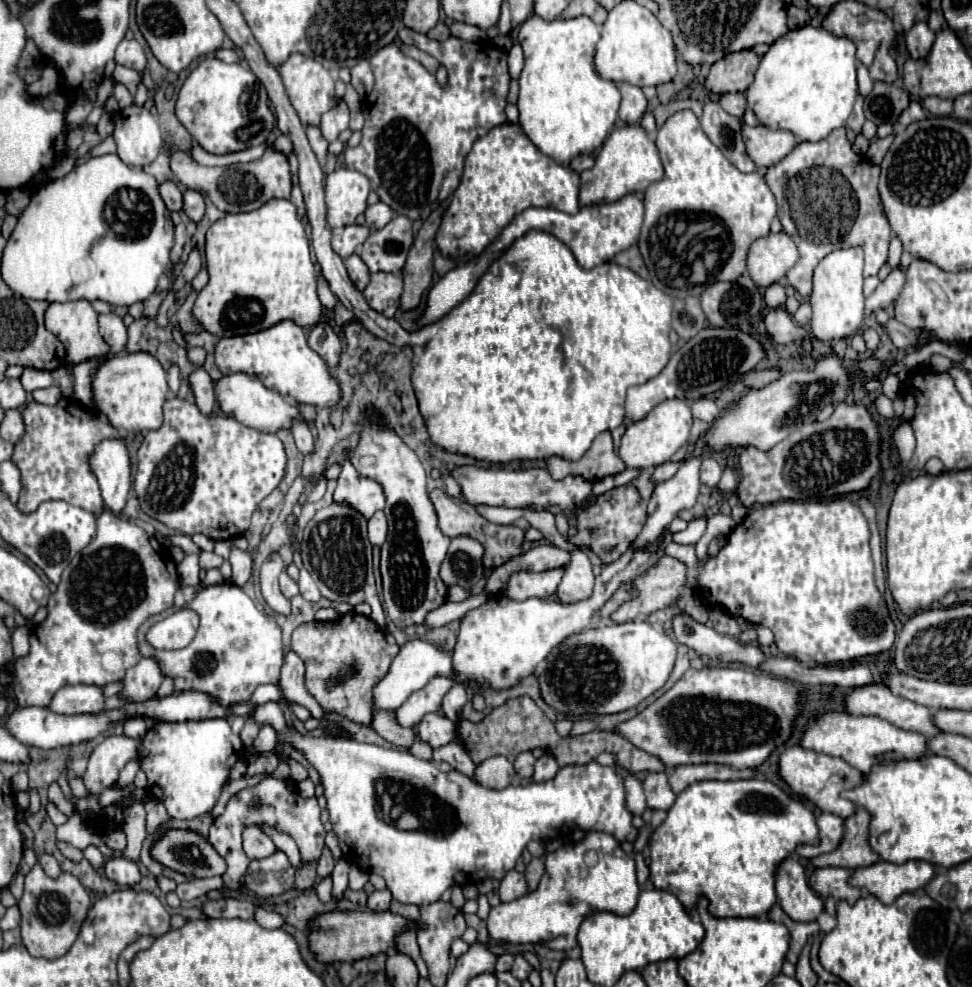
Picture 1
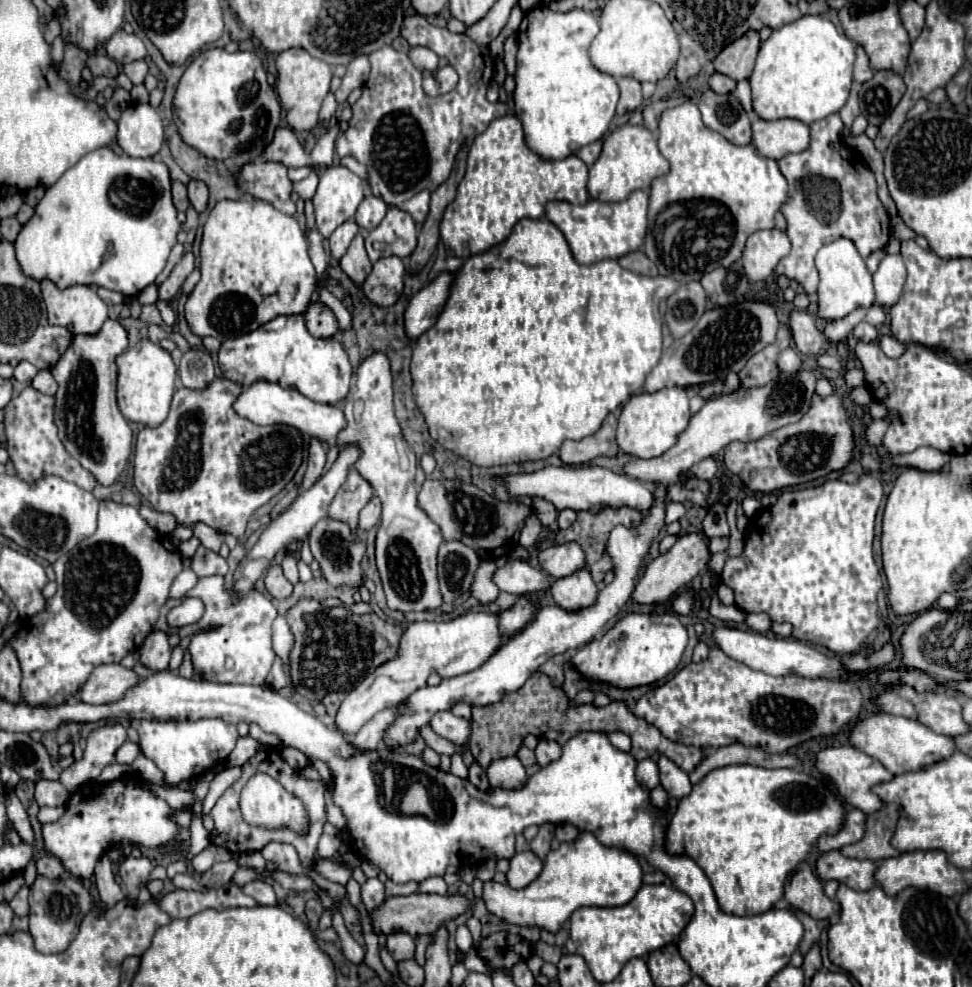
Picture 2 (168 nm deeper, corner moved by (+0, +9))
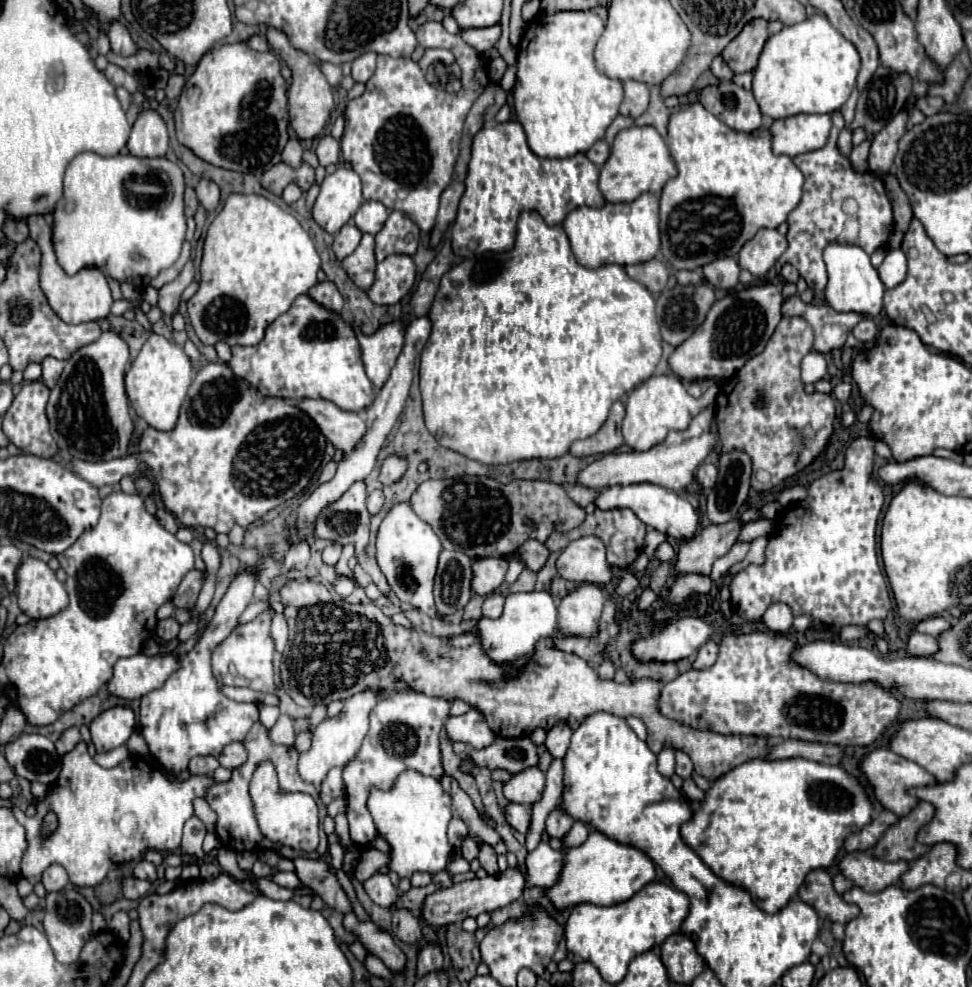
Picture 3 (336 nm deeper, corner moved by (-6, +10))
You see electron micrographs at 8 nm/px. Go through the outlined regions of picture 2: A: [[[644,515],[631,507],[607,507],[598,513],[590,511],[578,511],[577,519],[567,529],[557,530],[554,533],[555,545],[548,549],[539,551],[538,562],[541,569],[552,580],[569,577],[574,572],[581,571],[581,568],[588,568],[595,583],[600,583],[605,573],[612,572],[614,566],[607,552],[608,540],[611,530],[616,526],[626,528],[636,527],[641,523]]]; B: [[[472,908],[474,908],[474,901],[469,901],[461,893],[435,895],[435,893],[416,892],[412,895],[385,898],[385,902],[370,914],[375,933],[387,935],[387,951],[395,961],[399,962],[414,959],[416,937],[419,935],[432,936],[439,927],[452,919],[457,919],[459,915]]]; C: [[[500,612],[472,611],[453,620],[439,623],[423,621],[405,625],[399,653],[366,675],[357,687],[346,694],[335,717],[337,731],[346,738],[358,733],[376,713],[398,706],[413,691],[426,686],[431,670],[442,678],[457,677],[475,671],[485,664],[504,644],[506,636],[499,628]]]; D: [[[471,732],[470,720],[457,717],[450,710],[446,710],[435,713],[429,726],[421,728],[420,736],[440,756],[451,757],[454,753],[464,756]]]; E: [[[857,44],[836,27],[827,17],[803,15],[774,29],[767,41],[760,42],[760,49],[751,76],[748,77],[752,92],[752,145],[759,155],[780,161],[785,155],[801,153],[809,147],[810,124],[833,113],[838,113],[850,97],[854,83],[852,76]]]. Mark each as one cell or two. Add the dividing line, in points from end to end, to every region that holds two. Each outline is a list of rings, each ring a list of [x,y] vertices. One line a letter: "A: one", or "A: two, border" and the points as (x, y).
A: two, border (555, 544), (575, 541), (584, 552), (587, 566)
B: two, border (387, 935), (390, 932), (404, 931), (414, 938)
C: one
D: two, border (429, 725), (434, 732), (448, 740), (466, 745)
E: two, border (755, 117), (766, 119), (790, 117), (809, 124)

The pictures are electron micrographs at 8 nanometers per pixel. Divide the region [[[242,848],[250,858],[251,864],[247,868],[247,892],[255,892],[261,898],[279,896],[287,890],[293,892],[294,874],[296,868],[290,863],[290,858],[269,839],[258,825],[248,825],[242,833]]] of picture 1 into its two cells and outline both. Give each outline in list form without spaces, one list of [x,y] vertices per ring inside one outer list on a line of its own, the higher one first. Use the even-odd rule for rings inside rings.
[[[258,825],[245,827],[242,833],[242,848],[250,859],[265,859],[278,849]]]
[[[281,849],[265,859],[250,859],[247,868],[247,892],[255,892],[261,898],[279,896],[287,890],[293,892],[296,868]]]

